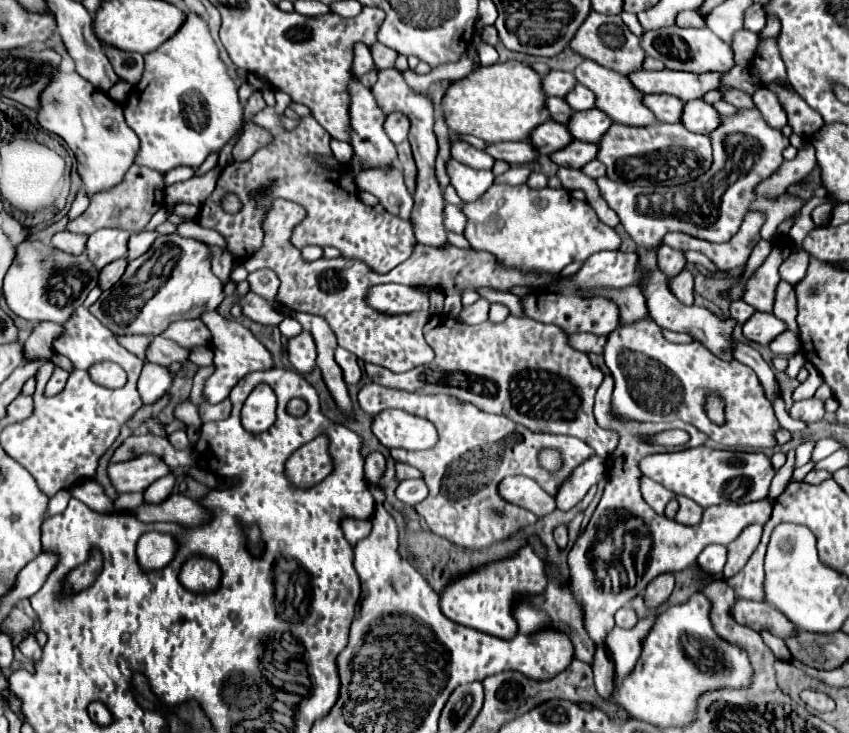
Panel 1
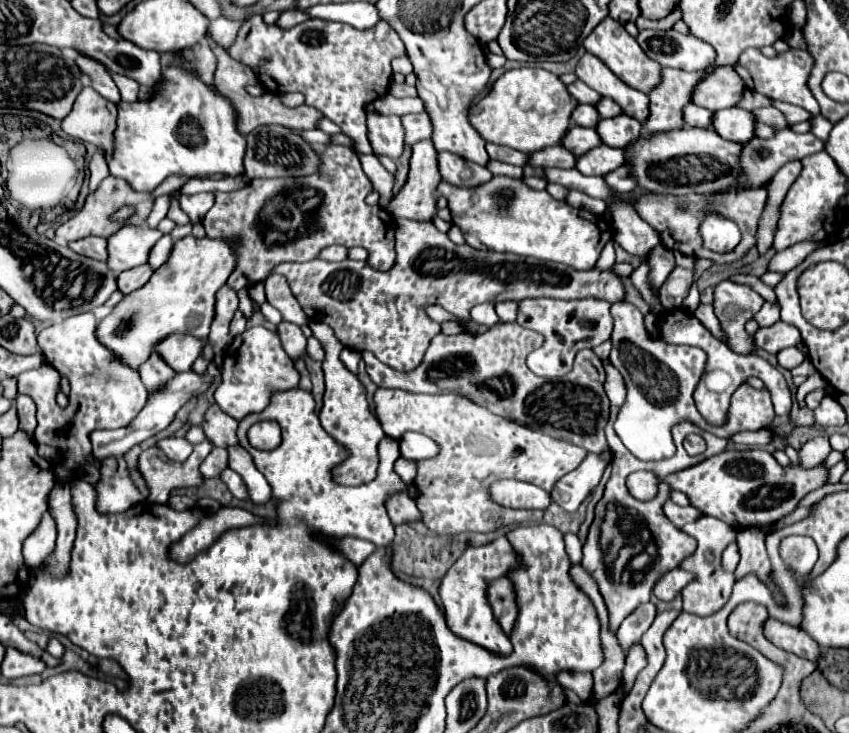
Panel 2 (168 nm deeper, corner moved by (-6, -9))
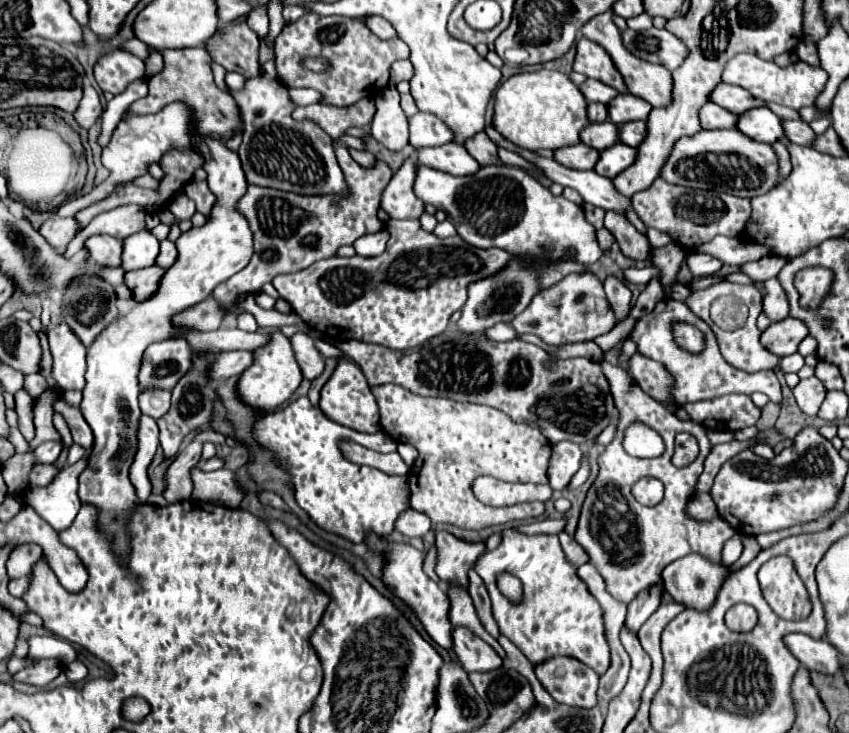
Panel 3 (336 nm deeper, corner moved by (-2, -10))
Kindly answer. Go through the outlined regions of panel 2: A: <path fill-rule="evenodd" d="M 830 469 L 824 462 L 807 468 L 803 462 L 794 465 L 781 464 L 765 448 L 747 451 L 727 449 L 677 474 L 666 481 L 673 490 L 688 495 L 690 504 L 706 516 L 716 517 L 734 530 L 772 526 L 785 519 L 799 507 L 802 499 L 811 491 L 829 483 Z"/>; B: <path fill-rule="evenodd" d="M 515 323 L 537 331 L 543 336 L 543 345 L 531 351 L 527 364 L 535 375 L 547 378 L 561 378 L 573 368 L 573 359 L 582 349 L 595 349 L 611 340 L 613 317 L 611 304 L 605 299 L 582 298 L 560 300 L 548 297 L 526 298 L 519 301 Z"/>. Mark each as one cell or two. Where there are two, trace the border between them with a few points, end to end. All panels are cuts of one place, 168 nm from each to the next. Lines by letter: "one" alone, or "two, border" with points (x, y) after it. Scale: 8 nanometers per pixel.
A: one
B: one

